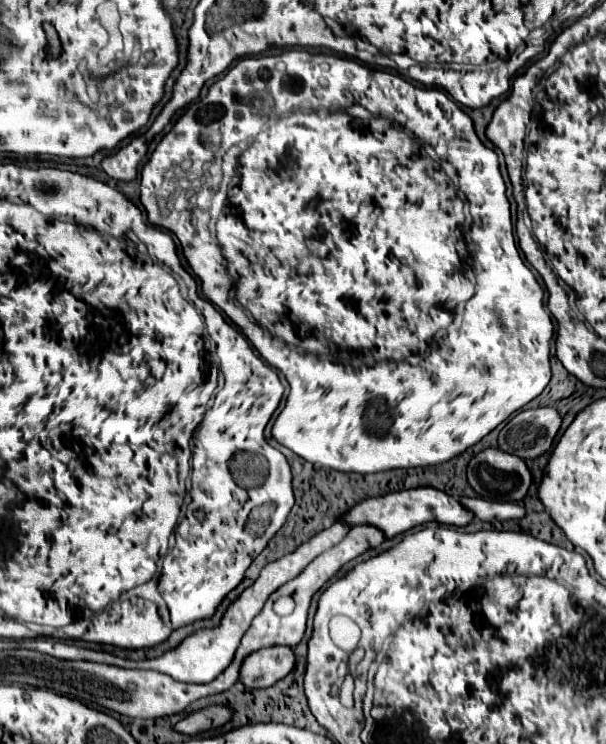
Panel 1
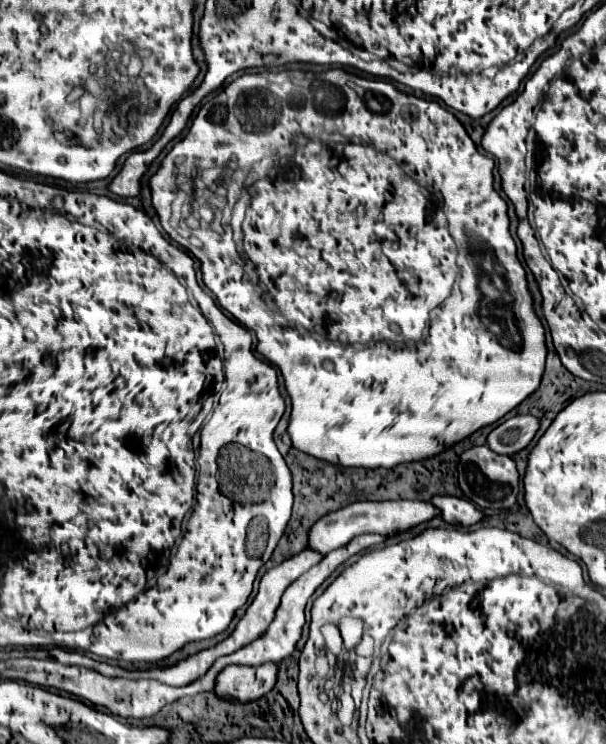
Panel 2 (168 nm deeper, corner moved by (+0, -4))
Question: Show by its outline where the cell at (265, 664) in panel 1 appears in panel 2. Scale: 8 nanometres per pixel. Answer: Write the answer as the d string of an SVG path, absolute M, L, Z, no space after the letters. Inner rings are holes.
M263 663L259 667L229 665L215 679L215 695L231 703L249 703L273 689L277 681L277 665Z

